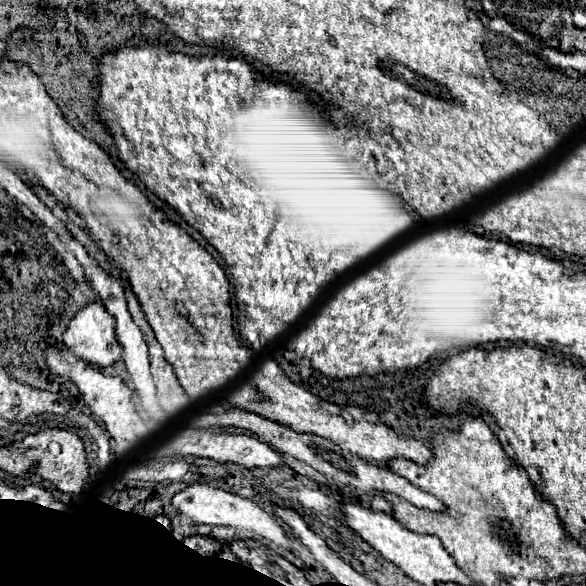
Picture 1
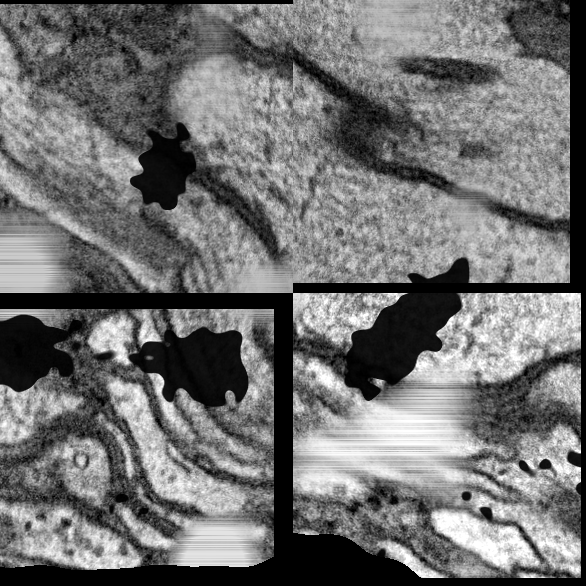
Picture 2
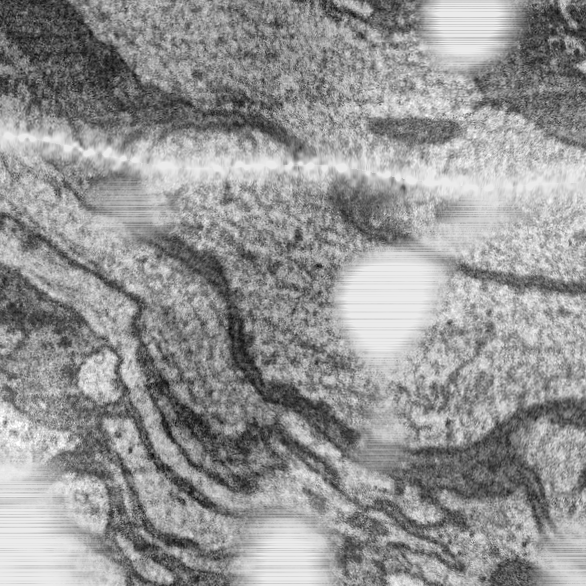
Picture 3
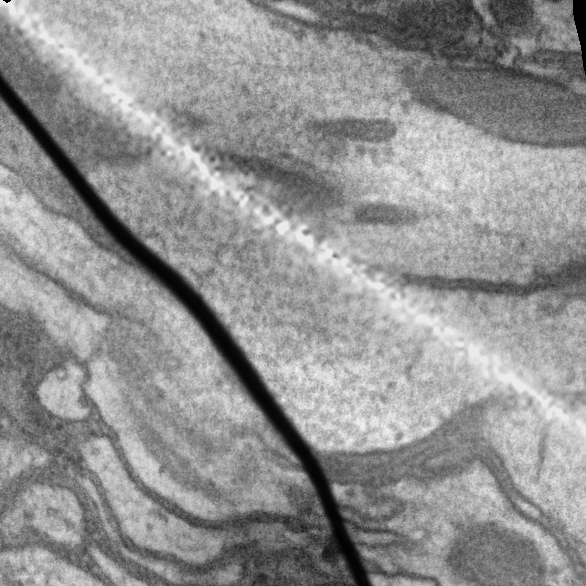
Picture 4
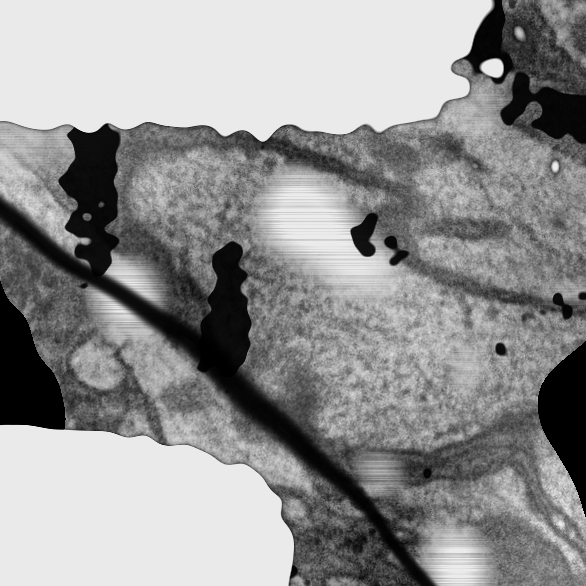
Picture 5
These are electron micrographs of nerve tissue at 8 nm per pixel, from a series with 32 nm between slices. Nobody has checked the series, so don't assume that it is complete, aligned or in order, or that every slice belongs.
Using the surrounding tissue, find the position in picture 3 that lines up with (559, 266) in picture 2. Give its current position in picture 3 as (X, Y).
(539, 318)

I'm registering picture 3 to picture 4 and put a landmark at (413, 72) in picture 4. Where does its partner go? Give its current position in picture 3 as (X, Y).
(489, 72)

